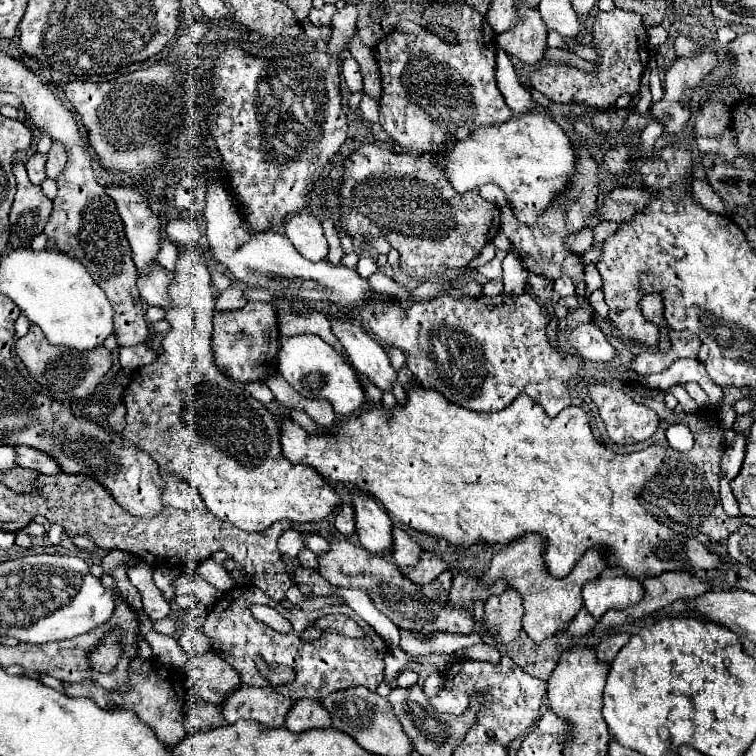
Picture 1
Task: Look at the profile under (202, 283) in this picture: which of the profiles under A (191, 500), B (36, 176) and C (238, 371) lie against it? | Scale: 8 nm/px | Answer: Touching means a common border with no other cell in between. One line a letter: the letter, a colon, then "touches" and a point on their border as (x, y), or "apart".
A: touches (185, 480)
B: apart
C: touches (214, 358)

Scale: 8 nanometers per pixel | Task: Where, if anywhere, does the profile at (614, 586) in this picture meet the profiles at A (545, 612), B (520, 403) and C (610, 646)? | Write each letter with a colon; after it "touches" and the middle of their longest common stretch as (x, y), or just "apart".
A: touches (582, 589)
B: touches (631, 577)
C: apart

